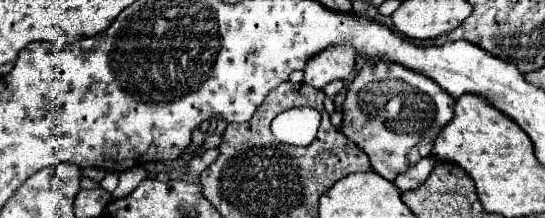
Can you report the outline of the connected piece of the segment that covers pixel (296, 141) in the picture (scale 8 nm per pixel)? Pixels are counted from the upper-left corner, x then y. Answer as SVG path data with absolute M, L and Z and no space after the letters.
M290 108L280 112L270 126L274 138L292 146L308 146L316 138L318 112L312 108Z

